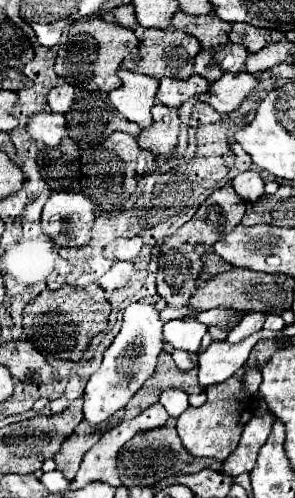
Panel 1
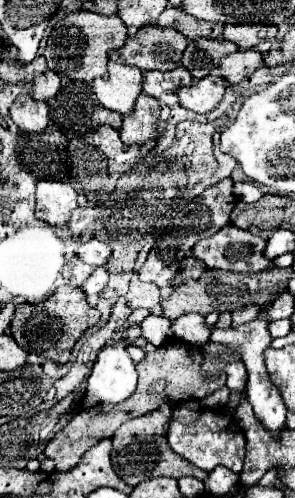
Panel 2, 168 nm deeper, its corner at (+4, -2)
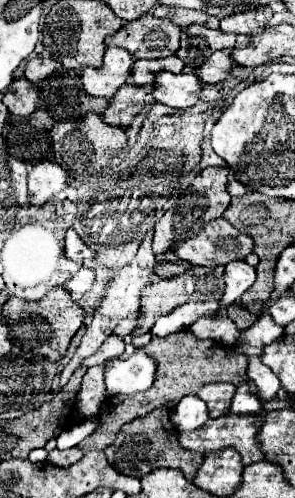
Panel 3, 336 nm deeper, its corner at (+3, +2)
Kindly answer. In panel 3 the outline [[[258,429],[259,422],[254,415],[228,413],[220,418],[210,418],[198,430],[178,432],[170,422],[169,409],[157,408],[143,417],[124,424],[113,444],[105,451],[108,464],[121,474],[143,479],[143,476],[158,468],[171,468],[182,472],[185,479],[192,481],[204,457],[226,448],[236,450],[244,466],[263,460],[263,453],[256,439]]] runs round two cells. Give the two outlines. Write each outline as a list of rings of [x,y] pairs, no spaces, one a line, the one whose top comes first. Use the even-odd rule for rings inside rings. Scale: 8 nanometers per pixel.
[[[157,408],[143,417],[130,420],[124,424],[113,444],[105,449],[108,464],[117,472],[143,479],[158,468],[171,468],[182,472],[185,479],[194,480],[204,456],[198,452],[187,451],[178,442],[178,431],[170,422],[170,411],[167,408]]]
[[[228,413],[228,415],[220,418],[210,418],[199,428],[192,432],[178,432],[178,442],[187,451],[198,452],[204,457],[208,457],[214,452],[220,452],[226,448],[236,450],[241,456],[241,462],[244,466],[249,466],[253,462],[263,460],[263,453],[260,451],[260,445],[257,443],[256,433],[259,429],[259,422],[254,415],[236,415]]]

